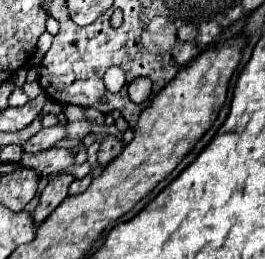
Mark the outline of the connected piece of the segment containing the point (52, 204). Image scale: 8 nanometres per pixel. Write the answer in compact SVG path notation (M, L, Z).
M62 173L56 179L50 179L50 183L42 191L40 203L34 211L36 225L42 225L46 221L46 217L68 197L68 187L72 181L74 181L74 175L70 175L70 173Z

